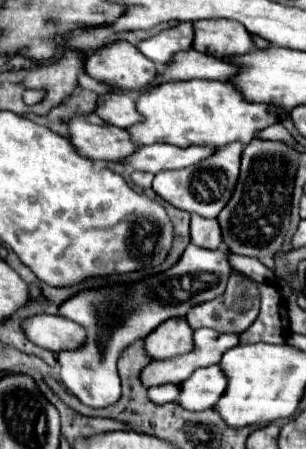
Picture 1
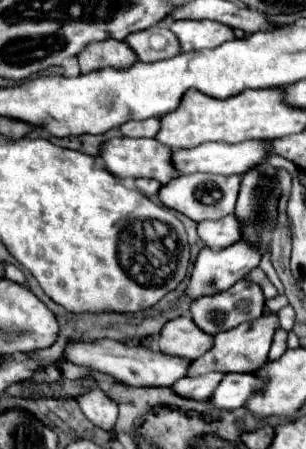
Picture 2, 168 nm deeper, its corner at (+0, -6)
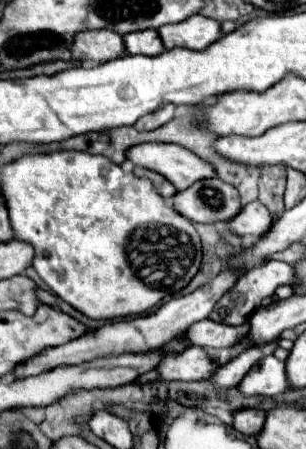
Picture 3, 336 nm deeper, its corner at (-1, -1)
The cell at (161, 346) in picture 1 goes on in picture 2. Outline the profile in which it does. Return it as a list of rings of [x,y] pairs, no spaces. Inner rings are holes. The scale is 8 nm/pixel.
[[[180,316],[166,322],[160,332],[158,346],[164,354],[196,360],[214,346],[214,336],[206,336],[206,332],[202,332],[190,316]]]

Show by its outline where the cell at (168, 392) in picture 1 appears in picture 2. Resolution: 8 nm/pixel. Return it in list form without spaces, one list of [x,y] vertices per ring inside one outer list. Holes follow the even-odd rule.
[[[186,376],[178,380],[172,388],[176,394],[186,398],[210,400],[210,396],[214,394],[214,388],[218,386],[218,380],[222,380],[222,376]]]

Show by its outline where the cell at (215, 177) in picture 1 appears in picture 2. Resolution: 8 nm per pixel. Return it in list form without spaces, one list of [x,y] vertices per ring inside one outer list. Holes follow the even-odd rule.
[[[188,174],[178,176],[170,184],[162,186],[158,198],[164,206],[182,212],[184,216],[192,218],[194,222],[202,220],[220,220],[234,212],[236,198],[240,190],[240,176],[214,176],[214,174]]]

